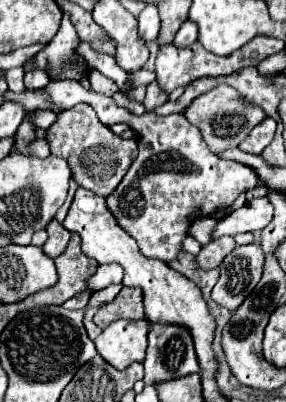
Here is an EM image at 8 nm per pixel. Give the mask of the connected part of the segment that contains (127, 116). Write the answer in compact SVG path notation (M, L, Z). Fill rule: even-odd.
M75 79L51 81L43 87L43 91L57 109L89 103L101 123L107 126L127 123L133 131L137 131L139 155L123 177L123 183L107 195L107 207L119 227L137 241L145 257L161 259L165 263L175 261L183 251L183 239L189 237L191 223L197 217L207 217L229 207L241 193L261 183L259 175L251 167L213 155L203 143L201 131L183 115L159 117L155 113L143 113L139 117L123 107L117 107L111 97L83 89Z

